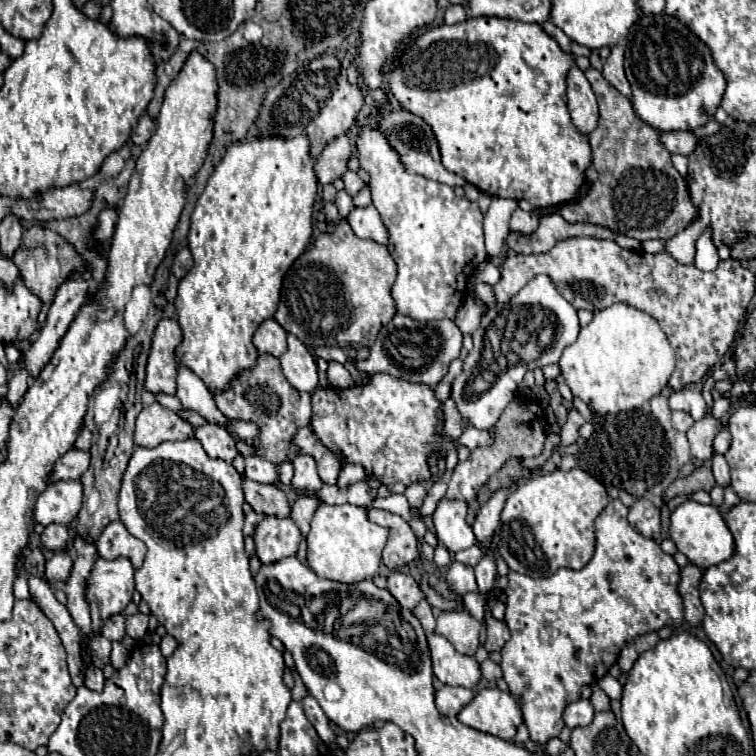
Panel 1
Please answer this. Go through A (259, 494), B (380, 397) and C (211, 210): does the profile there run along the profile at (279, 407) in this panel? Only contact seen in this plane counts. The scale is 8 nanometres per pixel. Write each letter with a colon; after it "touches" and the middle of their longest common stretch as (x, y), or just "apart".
A: apart
B: touches (311, 408)
C: touches (237, 374)

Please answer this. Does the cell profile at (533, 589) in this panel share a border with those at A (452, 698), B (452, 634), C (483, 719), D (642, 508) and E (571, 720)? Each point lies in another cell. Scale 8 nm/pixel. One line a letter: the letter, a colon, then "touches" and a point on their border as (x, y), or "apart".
A: apart
B: apart
C: touches (520, 704)
D: touches (636, 529)
E: touches (564, 709)

